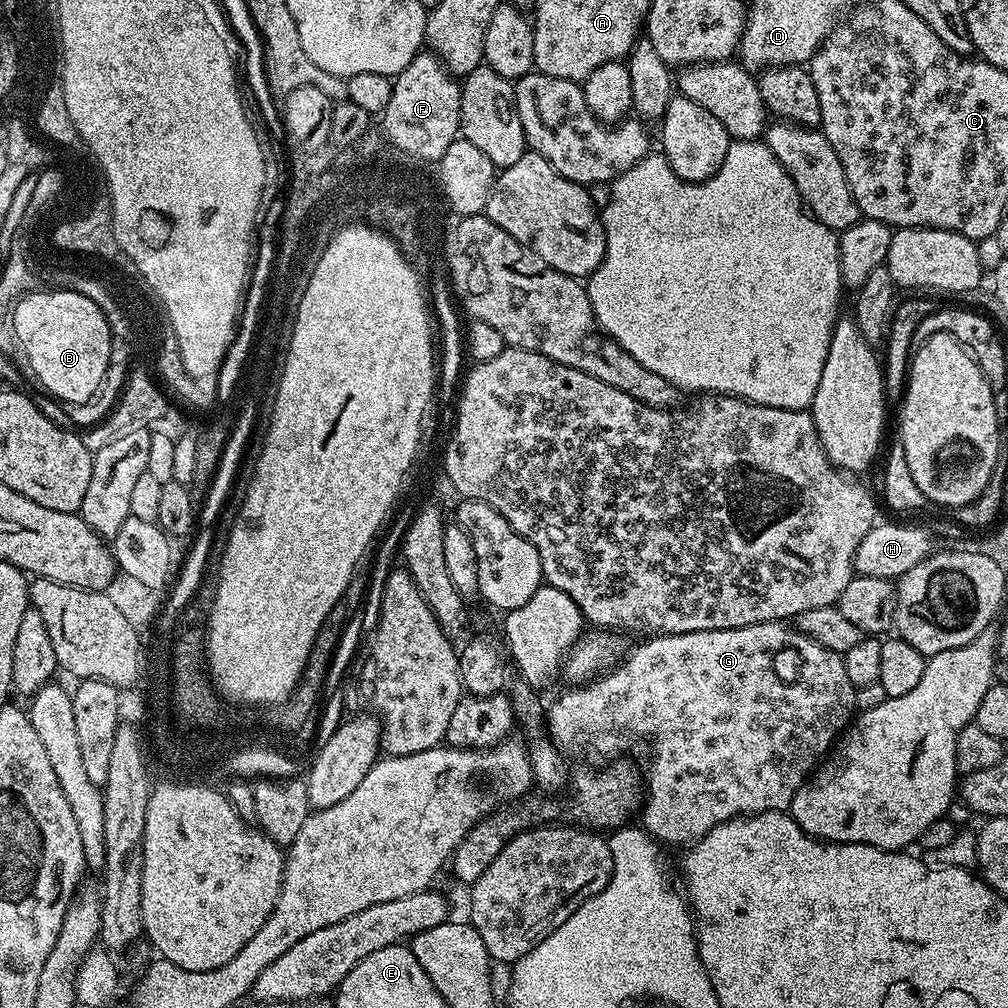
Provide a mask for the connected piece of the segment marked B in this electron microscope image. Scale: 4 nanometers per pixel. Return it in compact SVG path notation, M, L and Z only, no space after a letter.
M59 291L29 292L15 302L10 315L26 367L50 395L75 406L85 404L100 388L108 365L114 360L114 341L111 326L98 305L80 293Z

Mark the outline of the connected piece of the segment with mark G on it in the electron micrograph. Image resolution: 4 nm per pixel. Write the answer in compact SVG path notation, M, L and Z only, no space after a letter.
M773 622L771 624L755 624L754 626L742 626L734 630L694 630L686 634L674 634L673 636L653 635L645 644L640 644L636 649L629 651L624 659L616 665L615 668L609 668L607 672L599 675L594 680L589 680L579 686L569 687L569 692L564 692L551 705L546 708L546 732L550 737L551 743L559 748L561 753L568 752L593 752L596 756L616 756L619 752L632 752L640 743L648 744L648 776L646 772L646 791L642 796L642 816L644 812L644 822L642 828L652 836L653 840L661 845L667 844L684 844L683 846L691 846L696 841L701 840L707 832L714 830L714 826L718 826L722 822L732 820L736 816L753 816L759 812L782 812L791 809L794 794L802 787L803 784L813 775L814 769L821 763L822 757L837 743L838 737L849 727L850 721L856 712L856 687L850 682L850 678L846 678L846 666L844 665L844 657L839 652L831 652L826 646L822 646L818 642L814 642L812 637L807 636L805 632L800 631L795 626L789 626L784 622Z

